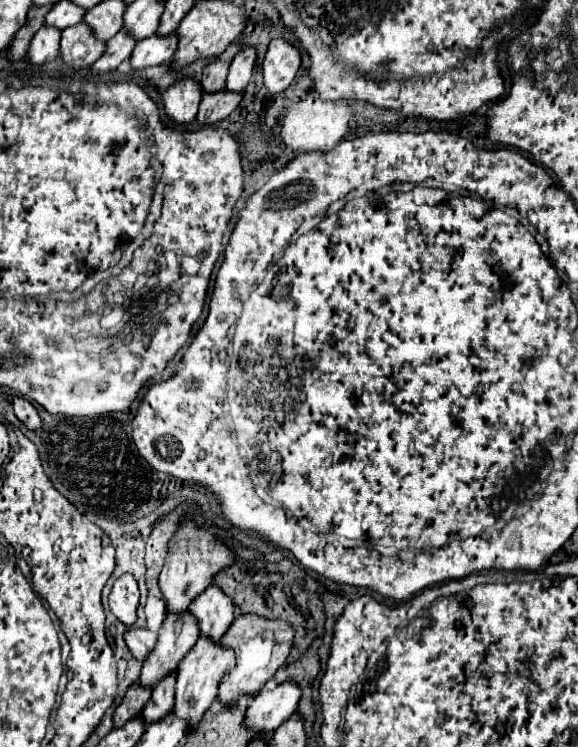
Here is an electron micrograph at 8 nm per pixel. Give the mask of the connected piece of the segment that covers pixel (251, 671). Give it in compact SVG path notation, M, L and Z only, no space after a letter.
M238 614L230 624L230 630L222 636L222 644L230 646L236 652L236 664L230 672L224 674L222 684L218 686L218 698L222 704L230 704L242 696L254 696L264 688L266 680L286 662L290 648L294 644L294 628L282 620L270 620L256 614Z

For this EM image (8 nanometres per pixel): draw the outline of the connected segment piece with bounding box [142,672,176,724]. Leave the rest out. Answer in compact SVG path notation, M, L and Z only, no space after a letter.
M176 672L168 674L166 678L162 678L162 682L158 682L152 688L150 702L142 710L142 718L146 720L146 724L160 720L174 708L174 684L176 684Z

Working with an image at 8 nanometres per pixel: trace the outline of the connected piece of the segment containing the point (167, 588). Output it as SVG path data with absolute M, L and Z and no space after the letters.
M186 516L168 542L166 564L160 572L160 590L166 600L168 612L188 610L190 602L212 584L214 576L226 566L232 566L234 562L236 554L220 538L216 538L212 532L204 528L198 528L194 518Z

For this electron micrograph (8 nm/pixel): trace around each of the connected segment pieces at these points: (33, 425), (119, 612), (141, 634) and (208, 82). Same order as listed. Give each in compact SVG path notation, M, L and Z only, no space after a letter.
M16 398L16 400L12 402L12 406L14 406L14 414L16 414L16 418L18 418L28 430L38 430L38 428L42 426L42 420L40 420L36 408L34 408L28 400L24 400L24 398Z
M122 574L110 590L108 604L112 614L126 626L132 626L136 620L136 608L138 608L138 584L132 574Z
M128 628L124 632L124 642L126 642L128 650L134 654L134 658L146 660L148 652L156 644L156 634L146 630L146 628Z
M216 60L204 68L200 84L204 92L216 92L226 86L226 76L228 76L228 62Z

